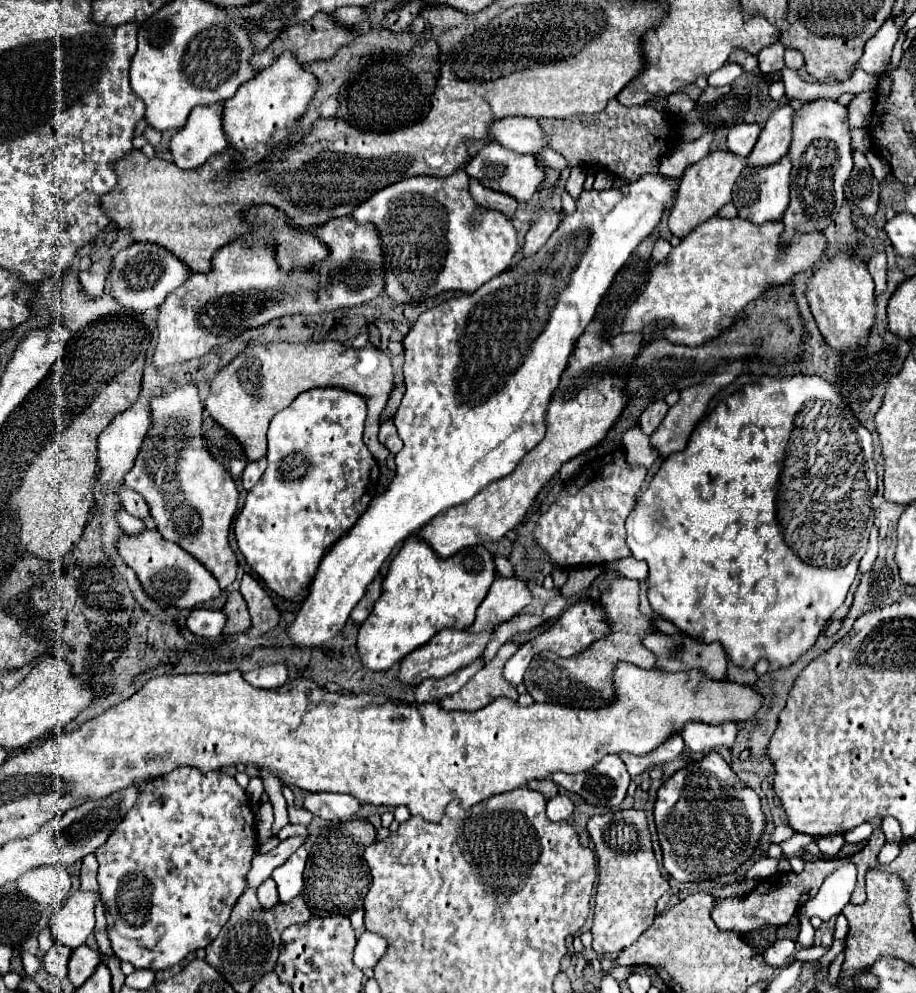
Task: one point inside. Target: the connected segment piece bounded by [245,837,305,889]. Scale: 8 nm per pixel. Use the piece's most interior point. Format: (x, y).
(262, 866)

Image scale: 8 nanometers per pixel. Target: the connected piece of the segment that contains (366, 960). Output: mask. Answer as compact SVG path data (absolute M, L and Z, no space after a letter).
M365 931L359 941L357 941L357 947L355 947L355 965L359 969L367 969L367 967L375 967L379 963L379 959L385 955L385 949L387 943L383 937L375 935L375 933L369 933Z

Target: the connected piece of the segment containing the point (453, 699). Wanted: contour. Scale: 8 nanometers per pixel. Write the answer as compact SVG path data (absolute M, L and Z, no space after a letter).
M505 643L499 647L497 655L477 673L469 679L469 683L457 693L449 695L439 701L439 705L447 711L475 711L485 707L497 697L507 697L511 701L517 701L517 691L511 687L503 677L503 667L509 661L509 657L517 651L515 643Z

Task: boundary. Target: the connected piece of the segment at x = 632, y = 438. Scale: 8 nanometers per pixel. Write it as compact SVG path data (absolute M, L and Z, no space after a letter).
M639 423L621 433L621 443L625 447L629 463L645 465L651 469L651 465L659 459L659 453L655 453L655 447L651 447L651 435L645 435Z

